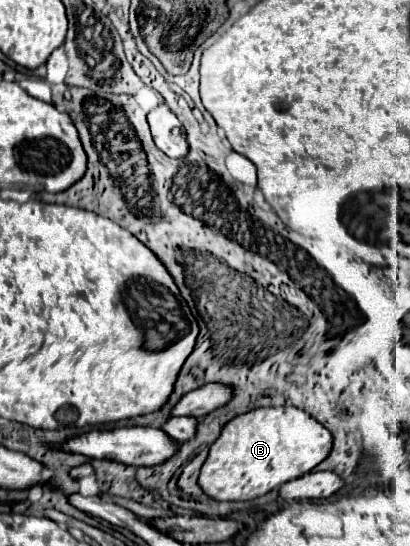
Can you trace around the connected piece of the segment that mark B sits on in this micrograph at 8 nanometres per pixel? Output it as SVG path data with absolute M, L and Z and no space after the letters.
M276 406L260 408L232 418L200 470L198 486L218 502L244 502L260 498L284 482L296 480L314 470L332 450L332 434L304 410Z

